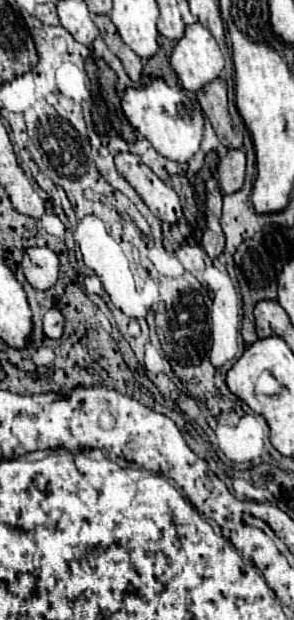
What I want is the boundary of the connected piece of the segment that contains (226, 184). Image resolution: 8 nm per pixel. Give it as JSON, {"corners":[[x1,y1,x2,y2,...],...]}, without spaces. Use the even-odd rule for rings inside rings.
{"corners":[[229,150,221,158,217,172,219,172,219,186,223,194,235,194,237,190,241,190,245,180,245,152]]}

